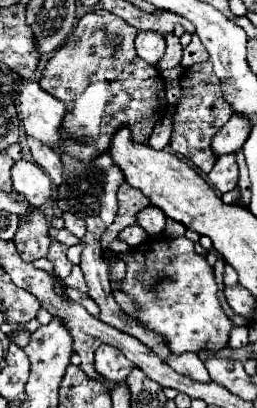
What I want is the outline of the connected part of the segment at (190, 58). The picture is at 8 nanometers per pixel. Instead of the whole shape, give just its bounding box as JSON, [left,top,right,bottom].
[182,34,209,67]

